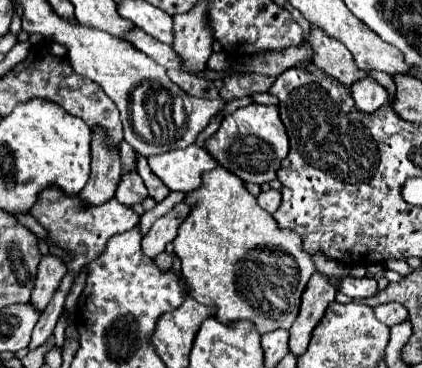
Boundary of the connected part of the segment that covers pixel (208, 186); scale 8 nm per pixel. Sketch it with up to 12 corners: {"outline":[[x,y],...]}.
{"outline":[[221,165],[173,241],[225,325],[289,329],[317,273]]}

